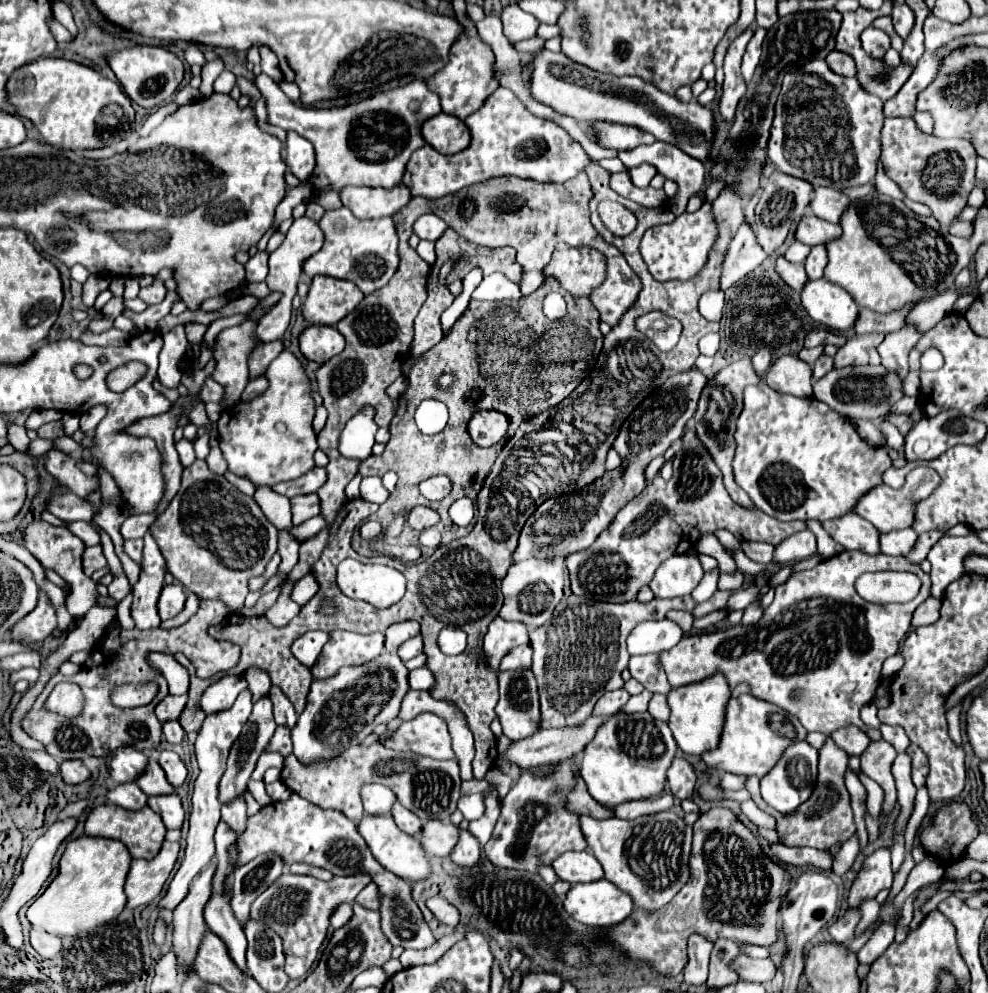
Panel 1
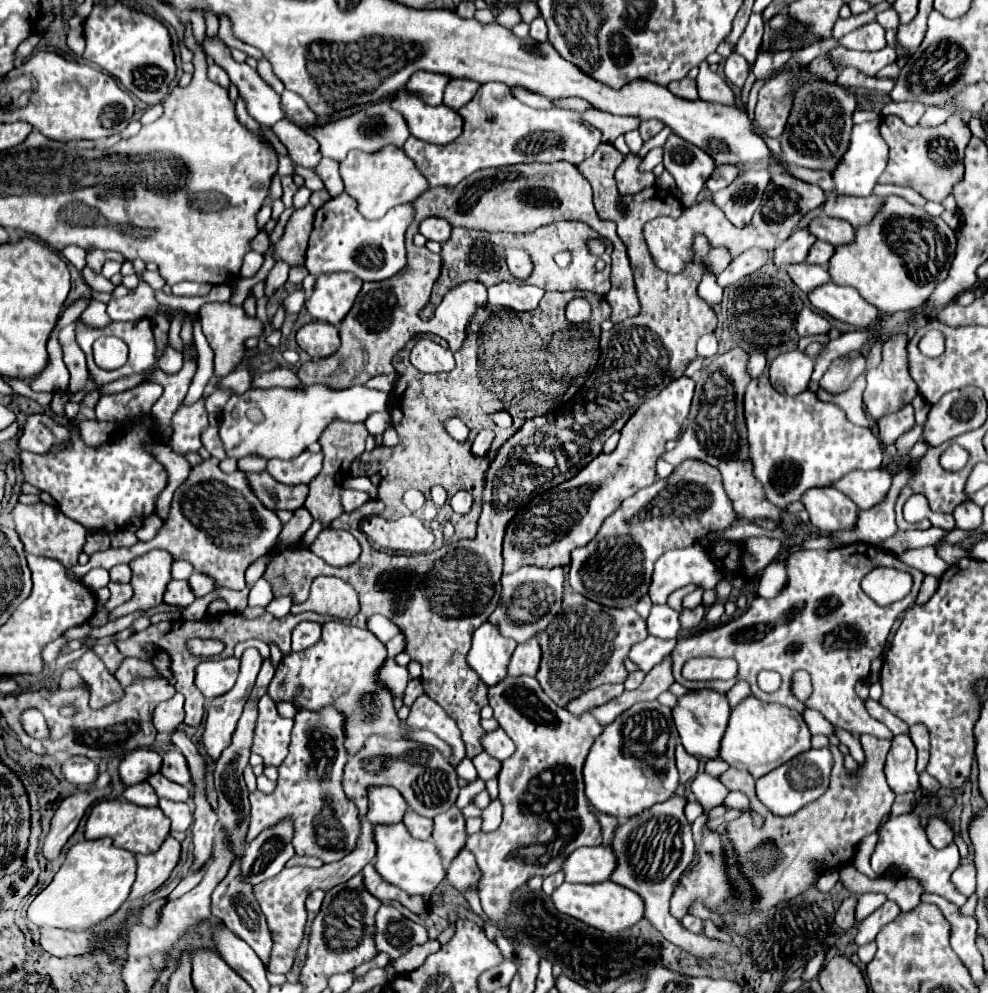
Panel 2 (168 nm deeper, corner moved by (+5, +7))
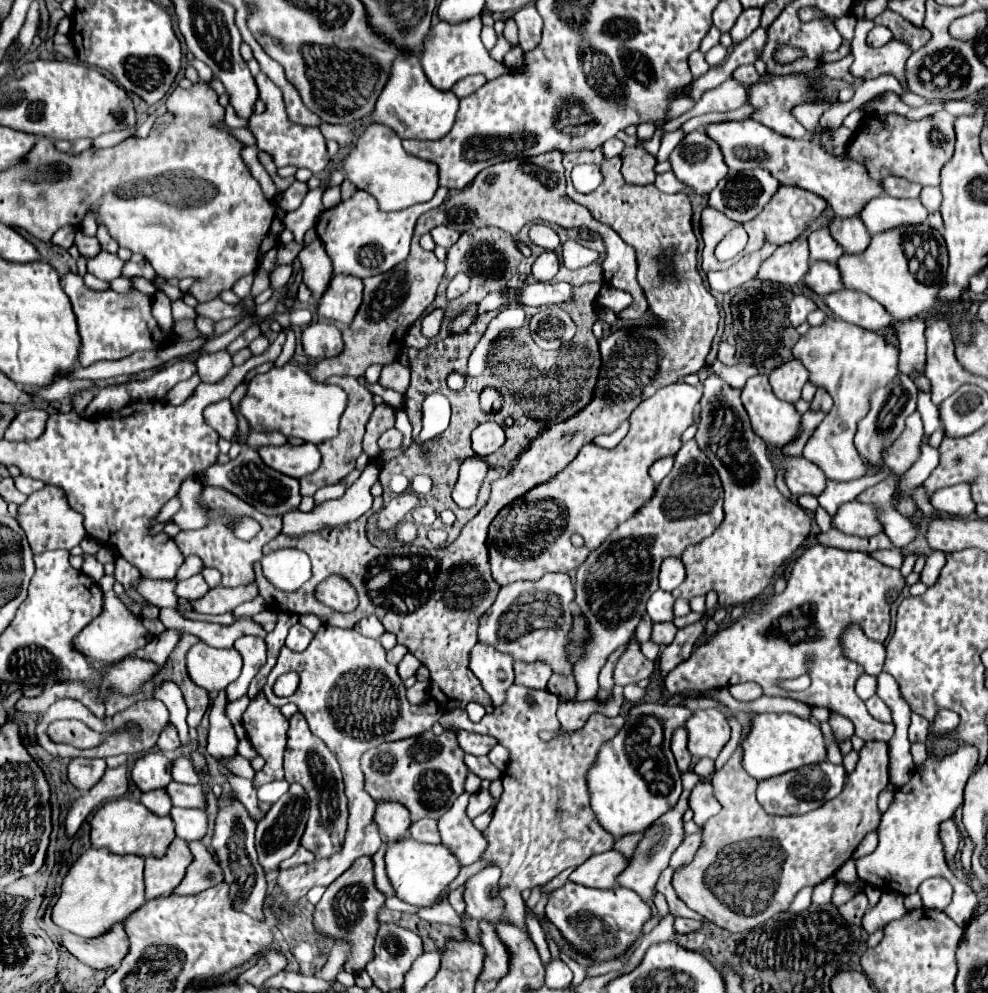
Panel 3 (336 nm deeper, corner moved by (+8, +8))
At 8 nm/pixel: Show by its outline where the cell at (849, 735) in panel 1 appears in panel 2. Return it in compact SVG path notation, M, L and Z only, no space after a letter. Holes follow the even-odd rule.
M812 709L804 711L804 721L806 721L806 725L808 725L808 729L810 729L812 735L818 735L818 733L826 735L826 737L836 735L836 731L830 725L830 721L826 721L818 711L812 711Z

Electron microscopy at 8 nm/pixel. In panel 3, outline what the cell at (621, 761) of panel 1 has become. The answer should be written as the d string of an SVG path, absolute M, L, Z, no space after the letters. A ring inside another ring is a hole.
M659 702L635 704L619 734L599 750L597 762L587 774L591 808L601 826L615 838L645 832L659 816L677 804L681 794L681 772L669 744L675 728L683 726L691 714L693 712L685 706L665 706Z

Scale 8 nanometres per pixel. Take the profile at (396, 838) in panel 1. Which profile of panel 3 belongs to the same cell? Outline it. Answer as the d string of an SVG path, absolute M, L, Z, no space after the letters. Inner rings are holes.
M401 840L387 846L385 854L387 862L387 876L395 888L395 894L399 900L413 904L417 908L431 908L447 898L445 892L449 884L459 876L461 862L451 854L451 850L443 844L421 844L417 840Z

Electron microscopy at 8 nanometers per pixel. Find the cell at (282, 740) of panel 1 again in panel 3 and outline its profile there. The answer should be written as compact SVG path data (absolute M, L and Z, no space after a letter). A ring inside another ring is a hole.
M259 692L259 696L251 698L249 708L243 712L243 728L247 732L247 738L251 742L251 746L257 750L259 756L265 758L265 766L263 770L259 770L253 778L253 788L259 788L267 782L275 782L275 780L283 780L283 752L285 752L285 742L287 742L287 728L289 722L287 718L281 714L279 708L275 708L273 704L267 702L265 694Z

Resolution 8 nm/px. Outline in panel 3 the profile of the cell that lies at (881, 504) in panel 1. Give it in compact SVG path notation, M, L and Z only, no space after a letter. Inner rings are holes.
M827 314L821 326L809 328L809 332L797 340L793 346L793 358L809 370L809 382L827 390L833 398L831 412L815 428L803 448L803 456L817 464L831 480L853 480L865 476L867 464L855 452L853 436L857 432L857 422L869 412L871 392L899 374L899 348L887 342L883 334Z

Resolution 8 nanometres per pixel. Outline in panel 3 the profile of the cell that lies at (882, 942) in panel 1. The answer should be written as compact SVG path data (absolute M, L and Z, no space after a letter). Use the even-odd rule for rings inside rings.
M883 892L879 902L869 908L863 916L863 928L867 934L873 934L879 928L885 928L889 922L899 920L907 914L903 906L903 894L899 892Z

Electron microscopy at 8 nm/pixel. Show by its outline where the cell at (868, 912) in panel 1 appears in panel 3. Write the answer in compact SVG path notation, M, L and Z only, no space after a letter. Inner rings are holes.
M831 712L829 714L829 724L831 724L831 728L833 728L833 732L839 740L847 740L847 738L853 736L853 724L851 724L851 720L845 720L845 716L839 716L839 714Z

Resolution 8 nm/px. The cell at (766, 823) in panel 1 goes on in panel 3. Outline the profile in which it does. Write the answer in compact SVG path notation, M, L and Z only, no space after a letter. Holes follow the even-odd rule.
M705 778L705 782L699 782L691 790L689 808L695 812L695 818L693 820L697 822L697 826L703 826L711 816L715 816L721 810L721 804L711 794L711 780L709 778Z

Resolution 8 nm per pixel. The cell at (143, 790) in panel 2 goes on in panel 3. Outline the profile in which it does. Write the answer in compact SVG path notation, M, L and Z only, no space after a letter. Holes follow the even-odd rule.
M151 790L145 792L141 796L141 804L147 806L151 812L155 812L157 816L169 816L173 804L171 804L171 796L167 796L165 790Z

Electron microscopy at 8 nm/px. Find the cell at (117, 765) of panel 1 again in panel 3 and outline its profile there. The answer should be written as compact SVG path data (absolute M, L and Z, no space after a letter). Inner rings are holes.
M149 752L135 762L131 778L143 792L165 788L173 780L171 762L161 752Z

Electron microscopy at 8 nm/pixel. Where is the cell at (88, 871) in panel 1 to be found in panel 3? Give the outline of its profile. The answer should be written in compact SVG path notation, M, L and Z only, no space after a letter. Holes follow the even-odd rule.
M89 848L77 858L63 880L61 896L53 906L53 922L63 930L95 938L107 934L117 922L129 918L145 904L143 858L115 856L109 850Z

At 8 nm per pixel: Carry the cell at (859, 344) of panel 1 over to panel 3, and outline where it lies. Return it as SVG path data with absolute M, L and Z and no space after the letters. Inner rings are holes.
M817 390L817 394L815 394L809 410L813 410L813 412L825 412L827 414L831 410L831 406L833 406L831 396L825 390Z

